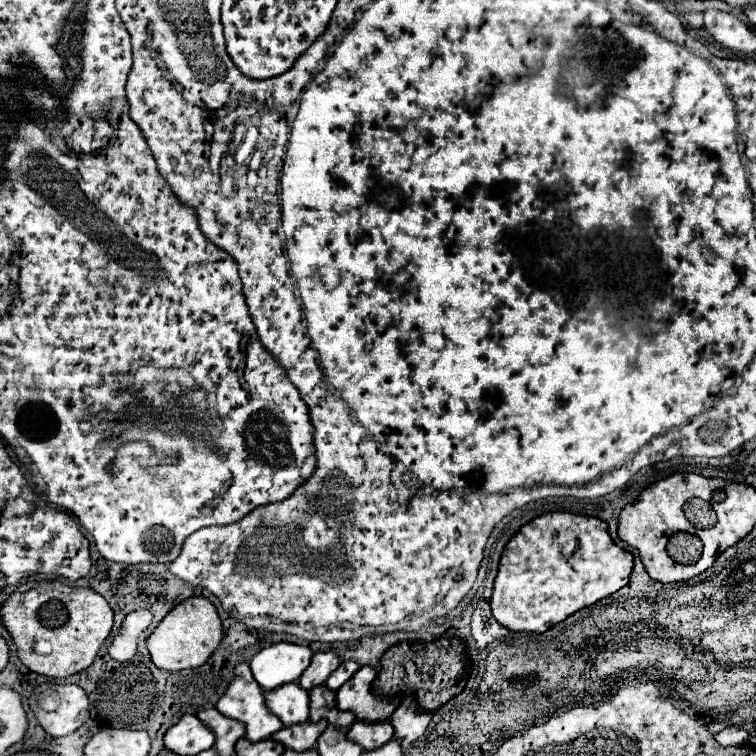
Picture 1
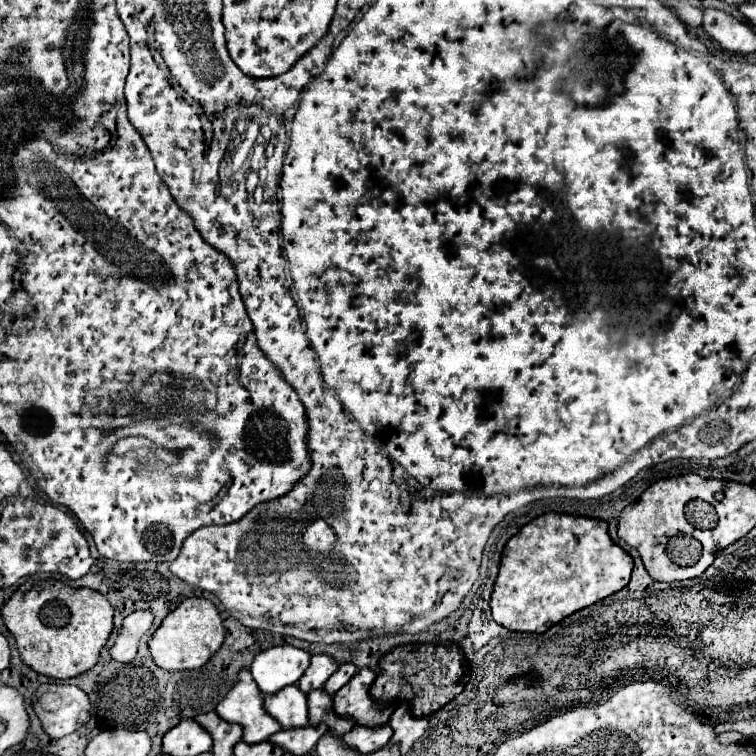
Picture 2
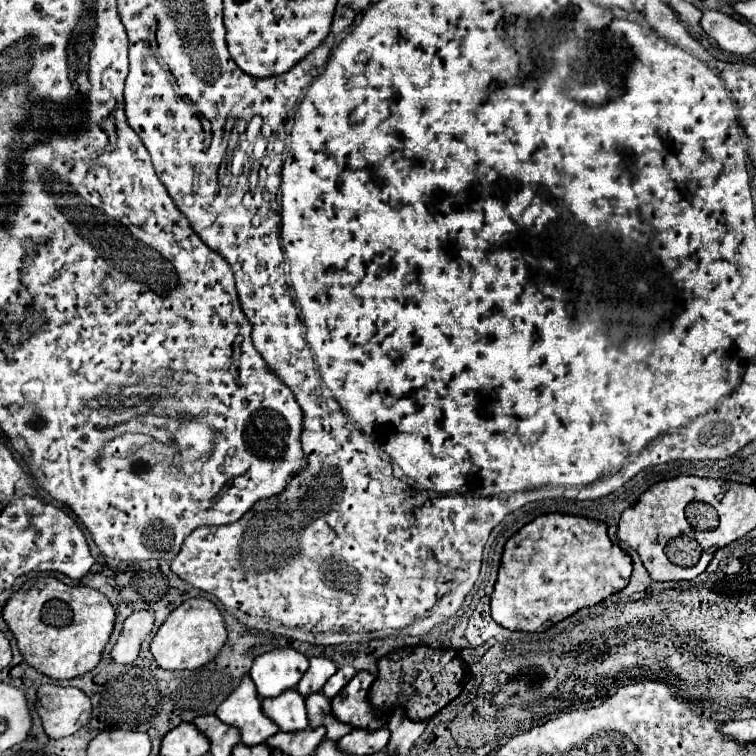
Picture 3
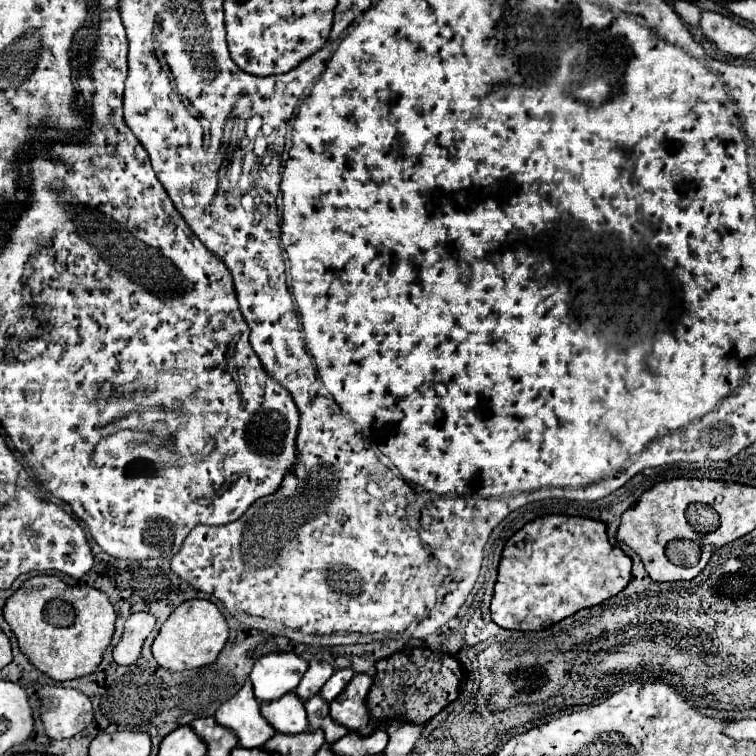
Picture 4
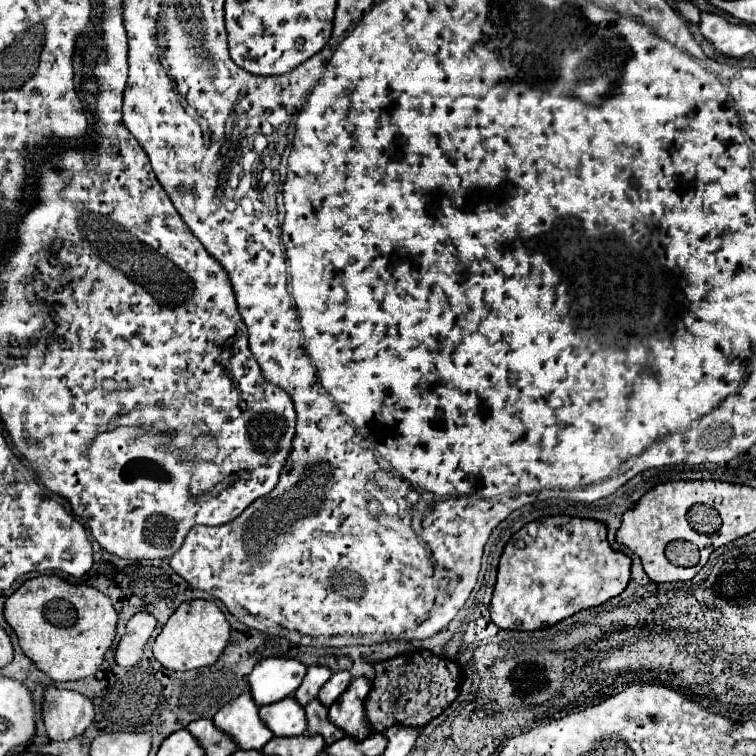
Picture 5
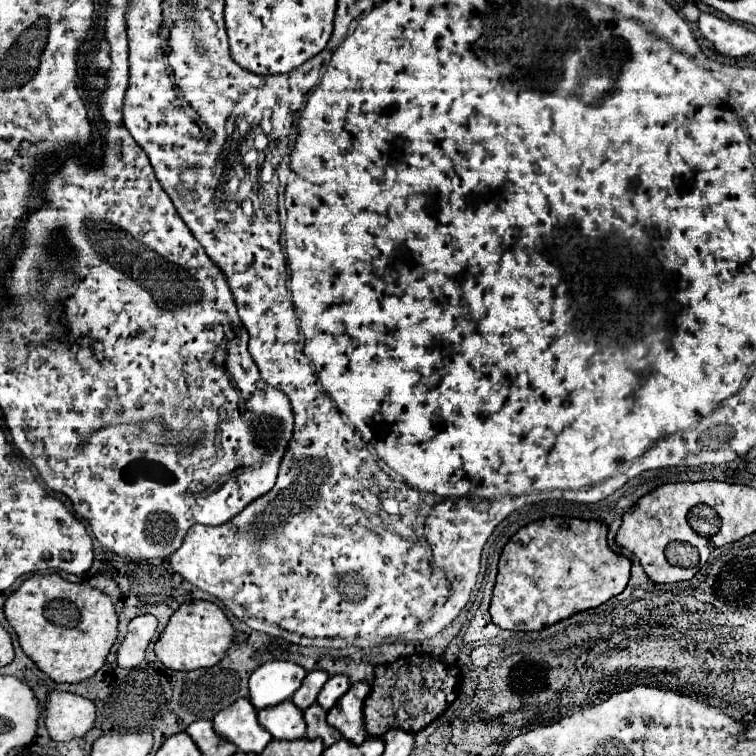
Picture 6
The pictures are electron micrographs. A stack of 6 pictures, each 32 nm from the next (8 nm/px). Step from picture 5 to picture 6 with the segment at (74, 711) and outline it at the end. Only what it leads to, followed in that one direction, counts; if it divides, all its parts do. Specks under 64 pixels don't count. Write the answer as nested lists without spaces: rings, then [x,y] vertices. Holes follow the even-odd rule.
[[[50,692],[46,706],[46,728],[52,740],[68,742],[82,738],[94,728],[94,722],[94,702],[70,692]]]

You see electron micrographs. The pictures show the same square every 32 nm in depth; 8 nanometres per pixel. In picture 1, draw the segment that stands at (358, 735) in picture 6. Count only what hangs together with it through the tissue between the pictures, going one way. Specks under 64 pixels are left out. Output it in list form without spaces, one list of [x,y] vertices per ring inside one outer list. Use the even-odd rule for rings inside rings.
[[[360,668],[356,676],[340,692],[336,692],[336,706],[340,712],[352,712],[358,720],[364,720],[368,724],[386,722],[396,706],[400,704],[400,698],[396,700],[376,700],[372,696],[372,682],[376,678],[374,668]]]

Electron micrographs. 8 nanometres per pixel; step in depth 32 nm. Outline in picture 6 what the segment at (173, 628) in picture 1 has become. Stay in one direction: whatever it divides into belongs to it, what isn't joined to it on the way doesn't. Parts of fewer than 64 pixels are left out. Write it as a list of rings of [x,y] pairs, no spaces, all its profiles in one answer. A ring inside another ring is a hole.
[[[194,600],[194,602],[182,604],[172,614],[166,630],[160,634],[154,646],[154,652],[166,668],[188,672],[188,670],[210,668],[218,664],[226,656],[232,642],[234,642],[234,628],[228,622],[222,608],[216,606],[214,602]]]

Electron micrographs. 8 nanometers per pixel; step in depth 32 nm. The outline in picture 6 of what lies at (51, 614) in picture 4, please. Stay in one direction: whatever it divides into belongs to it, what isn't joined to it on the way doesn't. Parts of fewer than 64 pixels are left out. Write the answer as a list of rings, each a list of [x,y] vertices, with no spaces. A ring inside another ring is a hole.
[[[38,574],[12,592],[4,614],[14,628],[24,654],[54,682],[78,684],[94,676],[106,662],[118,638],[118,616],[108,594],[82,582],[68,582],[58,574]]]

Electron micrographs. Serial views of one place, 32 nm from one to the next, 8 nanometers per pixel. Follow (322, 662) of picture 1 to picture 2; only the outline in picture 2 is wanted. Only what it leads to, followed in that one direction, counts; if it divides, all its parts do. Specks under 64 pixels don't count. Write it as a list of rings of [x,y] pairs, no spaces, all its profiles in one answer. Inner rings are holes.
[[[312,656],[308,670],[304,672],[304,676],[300,678],[298,688],[304,694],[310,694],[312,690],[318,690],[324,686],[324,682],[338,670],[338,664],[332,660],[332,656]]]

